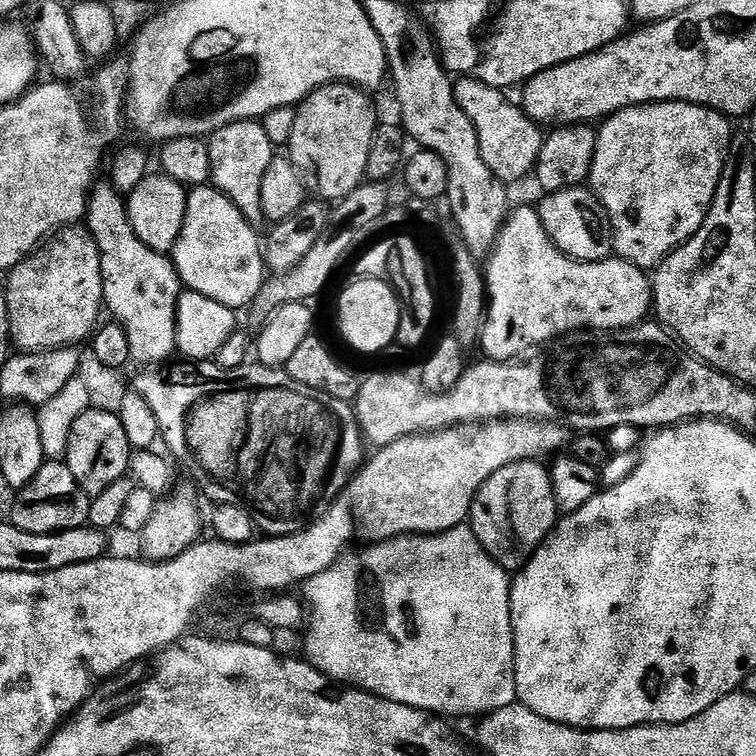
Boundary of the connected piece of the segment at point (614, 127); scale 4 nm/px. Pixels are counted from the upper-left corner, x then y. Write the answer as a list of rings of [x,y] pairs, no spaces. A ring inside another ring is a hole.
[[[665,100],[654,104],[637,104],[635,108],[623,108],[607,117],[599,125],[596,137],[596,149],[594,150],[594,162],[592,163],[592,174],[590,177],[590,188],[600,205],[608,215],[608,221],[612,227],[612,247],[619,259],[630,262],[634,266],[645,270],[655,269],[669,252],[679,248],[702,226],[706,214],[712,205],[714,194],[718,190],[718,182],[722,178],[724,163],[728,157],[728,147],[734,135],[733,121],[713,108],[704,108],[701,104],[684,104],[680,100]]]

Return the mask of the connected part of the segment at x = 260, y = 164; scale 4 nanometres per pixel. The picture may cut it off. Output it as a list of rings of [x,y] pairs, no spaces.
[[[235,120],[232,124],[222,126],[211,133],[208,140],[210,162],[212,163],[211,187],[218,189],[250,222],[253,228],[260,230],[266,221],[262,210],[262,178],[266,178],[266,170],[270,170],[270,162],[274,159],[274,146],[270,138],[266,138],[263,123],[254,120]]]

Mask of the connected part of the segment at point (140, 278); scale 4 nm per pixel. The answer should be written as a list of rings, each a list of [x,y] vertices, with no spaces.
[[[111,182],[97,183],[88,197],[86,213],[86,231],[92,235],[100,251],[102,262],[102,278],[104,279],[104,303],[107,311],[112,311],[115,323],[124,329],[129,339],[129,354],[133,361],[144,366],[160,366],[163,360],[171,361],[176,351],[176,307],[180,301],[182,285],[176,266],[163,252],[150,250],[138,234],[134,234],[134,226],[128,217],[128,205]]]

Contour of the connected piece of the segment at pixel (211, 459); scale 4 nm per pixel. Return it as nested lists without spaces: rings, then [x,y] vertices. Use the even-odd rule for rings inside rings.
[[[179,362],[173,363],[169,372],[160,372],[164,370],[148,370],[145,376],[140,376],[134,382],[135,391],[144,396],[146,402],[150,404],[160,427],[159,439],[164,442],[165,446],[177,456],[178,459],[184,460],[186,467],[192,471],[192,476],[196,479],[196,484],[212,499],[216,504],[229,504],[230,506],[238,506],[242,510],[246,510],[252,515],[253,525],[257,529],[260,528],[265,537],[269,536],[289,536],[295,532],[301,532],[303,528],[307,528],[312,523],[314,516],[312,511],[315,508],[319,510],[327,510],[332,507],[334,501],[340,496],[340,492],[349,480],[356,475],[361,467],[364,456],[364,444],[359,424],[356,423],[356,413],[351,407],[344,406],[339,412],[327,399],[321,398],[315,392],[309,392],[301,388],[298,382],[294,382],[294,378],[288,376],[287,371],[279,368],[267,368],[265,364],[259,362],[249,362],[235,368],[228,373],[223,372],[215,362]],[[172,380],[188,380],[189,388],[184,392],[184,421],[172,421],[172,403],[175,402],[176,396],[172,393]]]

